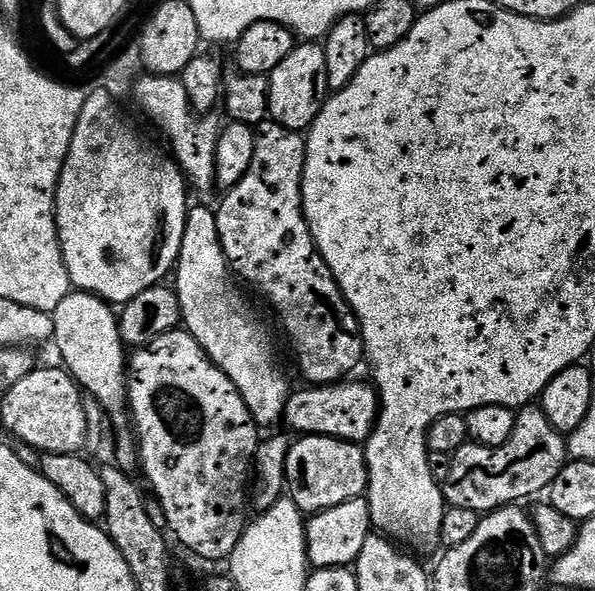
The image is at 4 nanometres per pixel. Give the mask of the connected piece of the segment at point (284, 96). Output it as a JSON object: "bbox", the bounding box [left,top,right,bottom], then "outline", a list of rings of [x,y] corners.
{"bbox":[268,40,331,131],"outline":[[[306,40],[295,45],[293,52],[284,56],[284,60],[280,60],[280,64],[268,77],[270,80],[269,117],[276,124],[289,130],[309,131],[310,125],[314,123],[316,116],[320,116],[322,105],[326,103],[331,93],[328,84],[328,60],[325,45],[314,40]]]}

